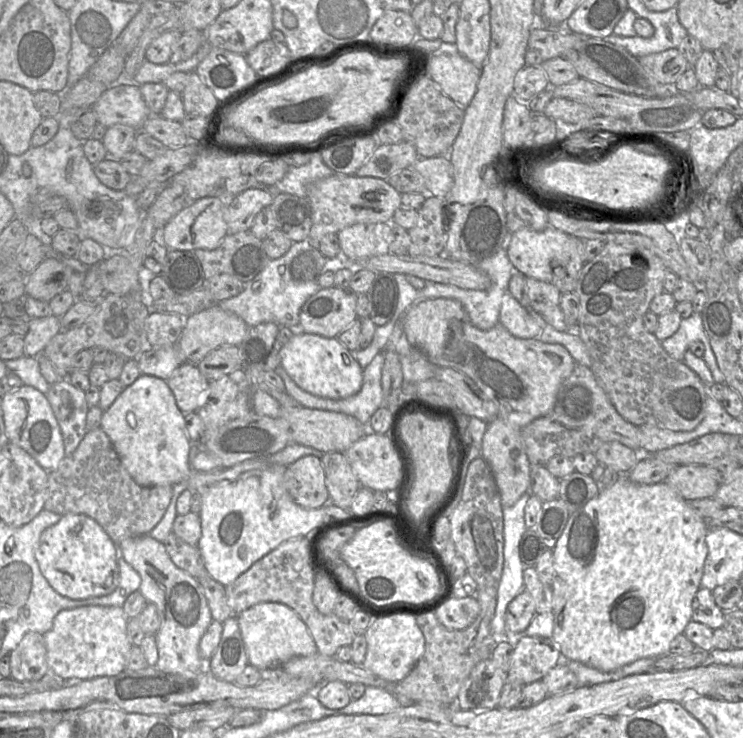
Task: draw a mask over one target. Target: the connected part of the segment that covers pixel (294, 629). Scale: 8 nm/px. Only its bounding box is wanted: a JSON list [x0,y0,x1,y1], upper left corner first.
[238,602,318,670]

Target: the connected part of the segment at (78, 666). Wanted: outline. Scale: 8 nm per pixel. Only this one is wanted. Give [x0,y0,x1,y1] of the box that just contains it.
[43,606,132,680]

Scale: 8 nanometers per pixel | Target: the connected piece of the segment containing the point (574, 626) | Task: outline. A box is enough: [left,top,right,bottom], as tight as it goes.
[552,474,708,671]

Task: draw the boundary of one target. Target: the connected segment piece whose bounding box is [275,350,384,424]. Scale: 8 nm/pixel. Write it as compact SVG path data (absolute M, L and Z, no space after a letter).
M384 350L379 352L371 363L363 369L363 382L360 391L344 399L327 399L312 395L301 389L279 365L275 372L282 378L286 392L301 406L355 417L362 424L368 424L372 415L384 404L382 392L382 368Z

